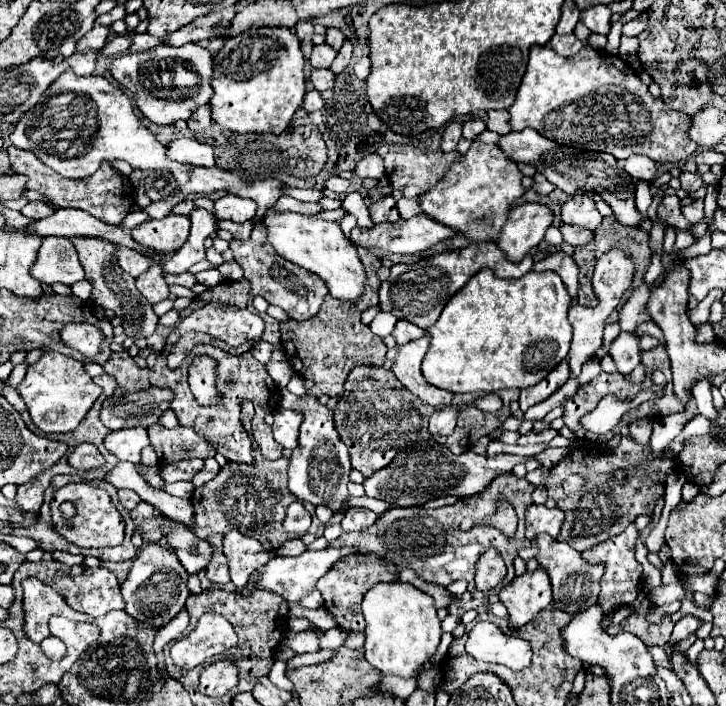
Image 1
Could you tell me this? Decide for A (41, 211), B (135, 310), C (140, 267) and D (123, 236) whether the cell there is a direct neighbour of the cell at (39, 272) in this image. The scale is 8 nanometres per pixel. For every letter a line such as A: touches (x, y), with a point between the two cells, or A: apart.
A: apart
B: touches (78, 257)
C: apart
D: touches (58, 235)

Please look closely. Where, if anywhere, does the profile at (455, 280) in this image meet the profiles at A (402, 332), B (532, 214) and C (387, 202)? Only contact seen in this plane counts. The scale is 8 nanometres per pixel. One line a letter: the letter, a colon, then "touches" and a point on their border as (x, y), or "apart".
A: touches (414, 324)
B: touches (507, 257)
C: apart

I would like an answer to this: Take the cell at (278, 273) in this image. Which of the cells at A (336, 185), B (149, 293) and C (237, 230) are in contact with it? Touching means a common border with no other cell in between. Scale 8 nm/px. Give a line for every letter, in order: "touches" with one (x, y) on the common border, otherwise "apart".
A: apart
B: apart
C: touches (244, 239)

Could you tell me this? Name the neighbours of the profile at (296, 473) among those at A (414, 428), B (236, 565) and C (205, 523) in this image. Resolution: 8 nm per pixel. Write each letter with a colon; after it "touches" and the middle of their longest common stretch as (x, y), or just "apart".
A: touches (341, 439)
B: apart
C: touches (287, 482)

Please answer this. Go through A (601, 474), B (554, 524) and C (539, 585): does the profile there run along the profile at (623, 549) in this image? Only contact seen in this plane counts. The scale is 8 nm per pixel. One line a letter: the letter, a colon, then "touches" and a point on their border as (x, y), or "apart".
A: touches (609, 538)
B: apart
C: apart

